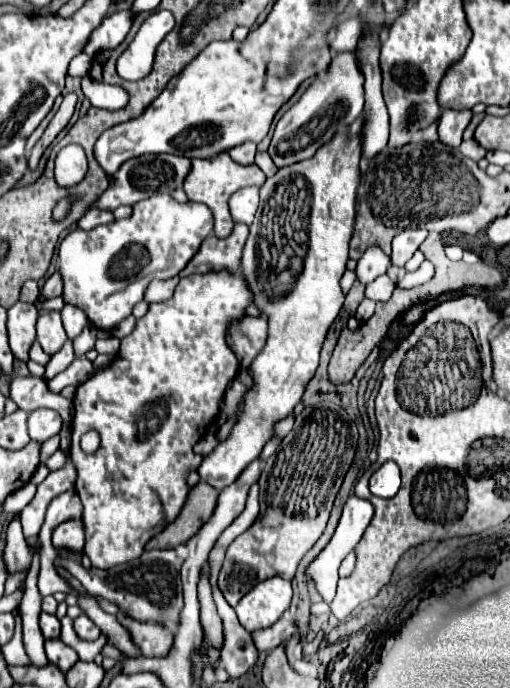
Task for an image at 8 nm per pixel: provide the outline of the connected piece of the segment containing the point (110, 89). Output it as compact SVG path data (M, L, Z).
M87 75L81 79L82 92L94 107L102 109L120 109L128 103L128 93L120 87L100 83Z

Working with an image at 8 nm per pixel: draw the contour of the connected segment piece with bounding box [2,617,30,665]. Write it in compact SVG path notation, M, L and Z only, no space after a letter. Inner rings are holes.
M16 617L16 631L14 631L14 637L2 647L2 655L6 659L8 665L28 665L30 659L24 651L24 645L22 645L22 629L20 629L20 621Z

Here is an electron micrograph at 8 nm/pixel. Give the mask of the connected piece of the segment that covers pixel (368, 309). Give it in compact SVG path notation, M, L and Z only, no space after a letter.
M366 298L360 303L355 313L359 323L367 321L374 314L375 305L376 302Z

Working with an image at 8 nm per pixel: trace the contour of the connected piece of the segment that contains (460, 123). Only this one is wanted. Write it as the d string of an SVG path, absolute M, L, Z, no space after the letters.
M446 109L440 117L440 125L438 125L438 135L440 141L452 149L458 149L462 143L462 133L470 123L472 113L470 111L450 111Z

